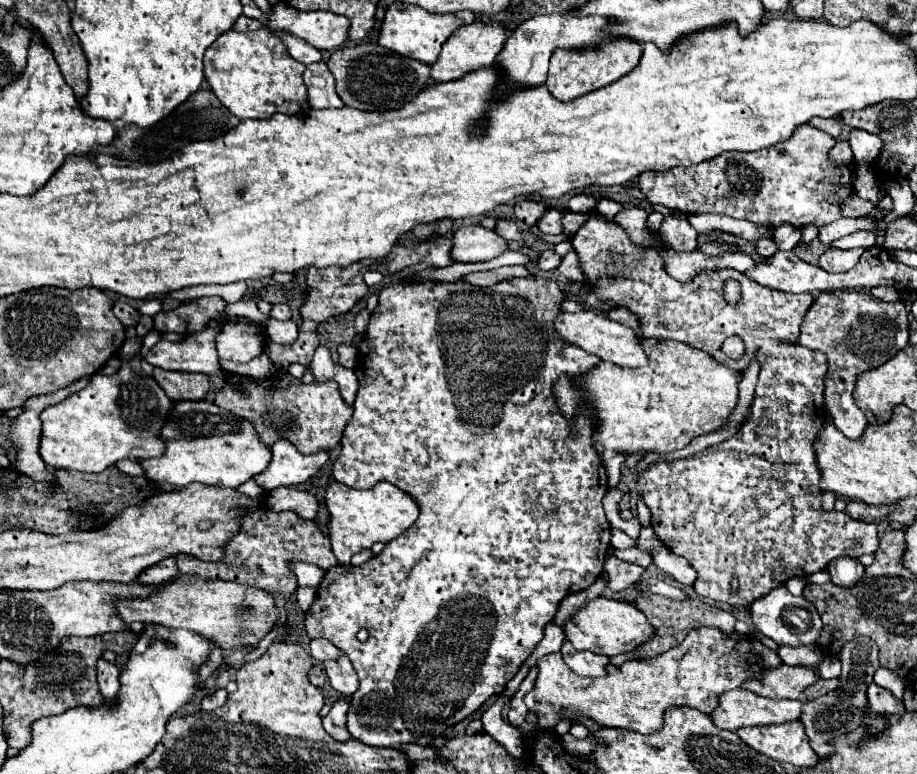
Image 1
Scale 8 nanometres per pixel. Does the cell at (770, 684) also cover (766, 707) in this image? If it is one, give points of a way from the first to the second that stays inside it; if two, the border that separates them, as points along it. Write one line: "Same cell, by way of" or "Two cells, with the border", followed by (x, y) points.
Two cells, with the border (744, 687), (744, 689), (765, 698), (787, 699), (803, 703)

